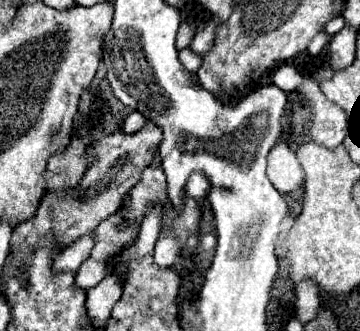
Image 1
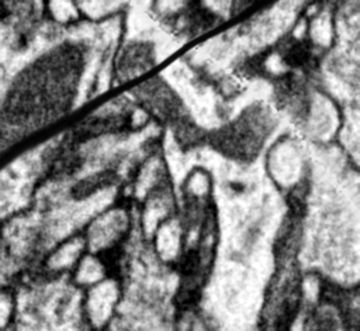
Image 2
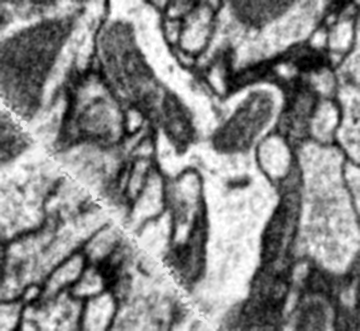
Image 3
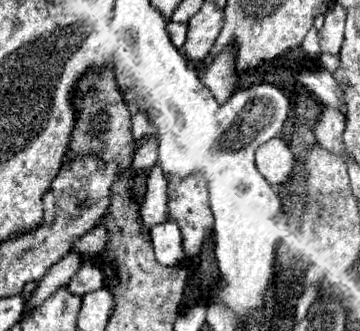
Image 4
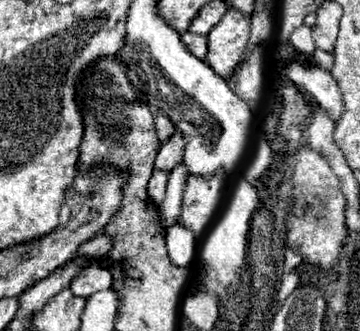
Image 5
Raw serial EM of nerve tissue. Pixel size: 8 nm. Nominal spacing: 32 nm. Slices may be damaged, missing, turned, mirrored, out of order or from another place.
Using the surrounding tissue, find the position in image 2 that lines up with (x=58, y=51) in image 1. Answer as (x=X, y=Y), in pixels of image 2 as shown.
(x=71, y=71)

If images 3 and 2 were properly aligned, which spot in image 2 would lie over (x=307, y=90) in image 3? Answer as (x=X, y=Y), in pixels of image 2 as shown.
(x=301, y=85)

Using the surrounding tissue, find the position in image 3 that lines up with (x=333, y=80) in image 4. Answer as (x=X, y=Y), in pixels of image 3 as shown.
(x=335, y=76)

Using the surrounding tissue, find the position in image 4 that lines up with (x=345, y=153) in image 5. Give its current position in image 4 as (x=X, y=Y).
(x=357, y=154)

